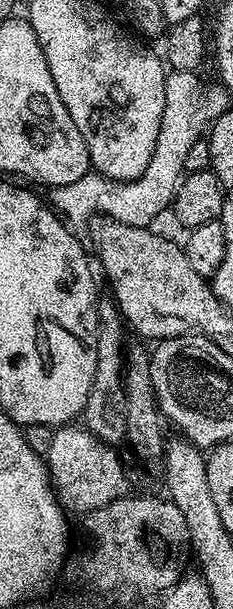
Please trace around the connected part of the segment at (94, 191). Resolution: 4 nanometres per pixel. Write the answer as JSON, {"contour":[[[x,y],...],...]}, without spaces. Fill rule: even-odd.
{"contour":[[[169,71],[165,74],[165,110],[159,127],[159,139],[155,143],[155,155],[151,155],[151,163],[147,163],[147,171],[134,181],[112,181],[102,173],[90,171],[83,179],[75,179],[75,183],[58,185],[52,190],[54,210],[74,230],[88,226],[93,218],[100,215],[110,217],[112,221],[127,223],[127,227],[150,228],[153,220],[161,212],[168,210],[173,204],[173,196],[185,176],[185,160],[191,143],[195,143],[203,133],[201,117],[193,106],[193,88],[197,85],[196,72]]]}

